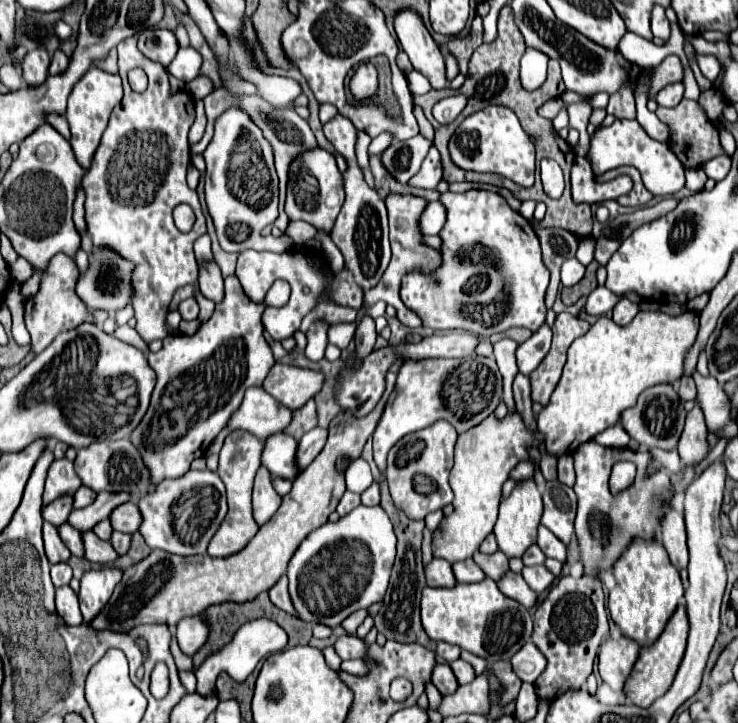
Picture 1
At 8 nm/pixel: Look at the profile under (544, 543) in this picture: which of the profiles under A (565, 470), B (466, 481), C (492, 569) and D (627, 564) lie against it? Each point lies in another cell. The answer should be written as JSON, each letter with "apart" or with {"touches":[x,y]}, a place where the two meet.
{"A":"apart","B":"apart","C":"apart","D":"apart"}

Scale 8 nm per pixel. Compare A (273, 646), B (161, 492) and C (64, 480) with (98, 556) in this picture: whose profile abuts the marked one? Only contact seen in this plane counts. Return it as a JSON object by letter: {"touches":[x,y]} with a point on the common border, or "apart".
{"A":"apart","B":"apart","C":"apart"}

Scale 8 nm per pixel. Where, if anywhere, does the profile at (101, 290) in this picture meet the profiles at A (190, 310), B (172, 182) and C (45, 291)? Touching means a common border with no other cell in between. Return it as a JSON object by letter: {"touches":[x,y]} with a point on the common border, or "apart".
{"A":"apart","B":{"touches":[126,260]},"C":{"touches":[78,296]}}

